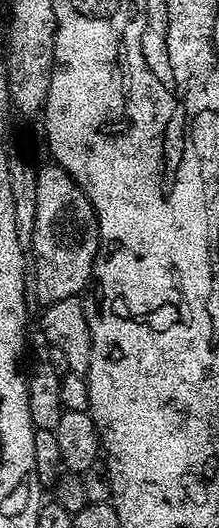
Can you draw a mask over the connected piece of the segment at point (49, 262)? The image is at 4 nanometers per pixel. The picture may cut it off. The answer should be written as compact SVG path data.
M47 163L48 165L40 165L36 170L37 175L37 214L35 216L34 231L32 243L30 246L30 261L36 264L36 293L41 297L41 302L51 303L53 301L61 301L62 299L70 299L71 297L83 294L83 289L89 288L90 282L94 277L94 270L96 268L96 255L100 252L100 224L96 222L96 212L90 203L90 199L82 191L79 183L70 176L69 173L61 166L55 163Z

